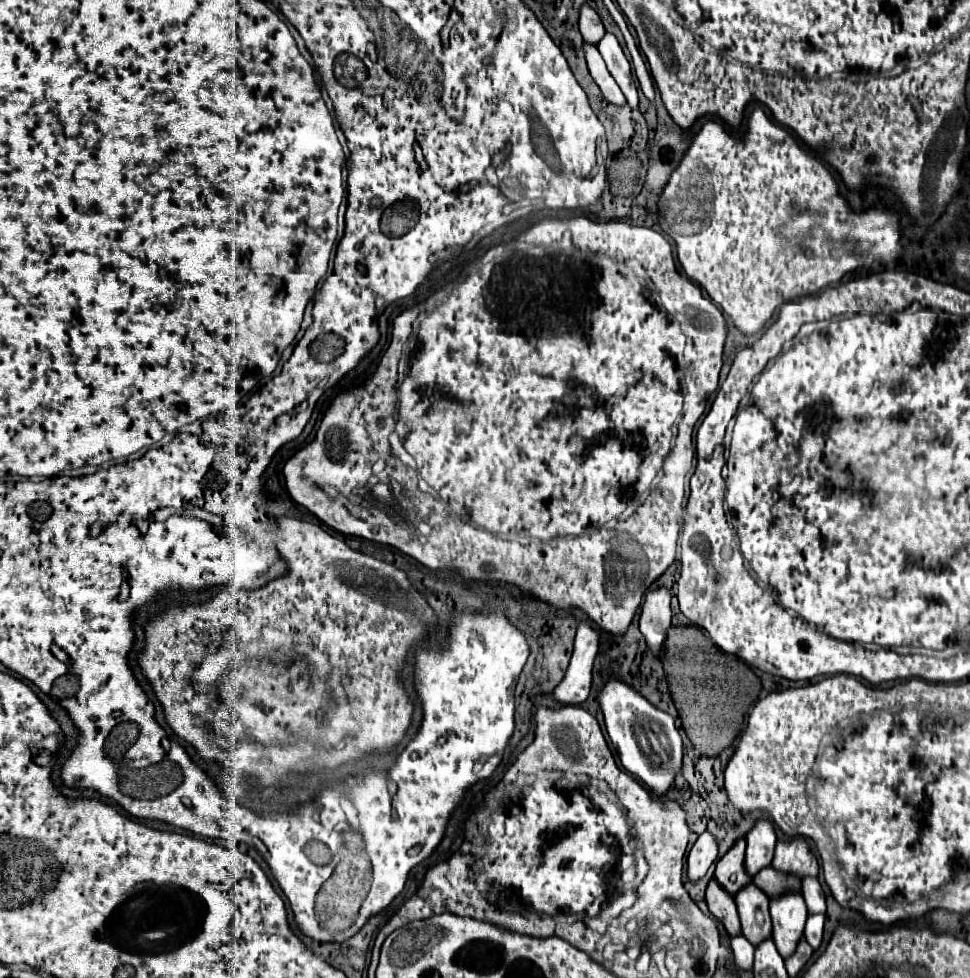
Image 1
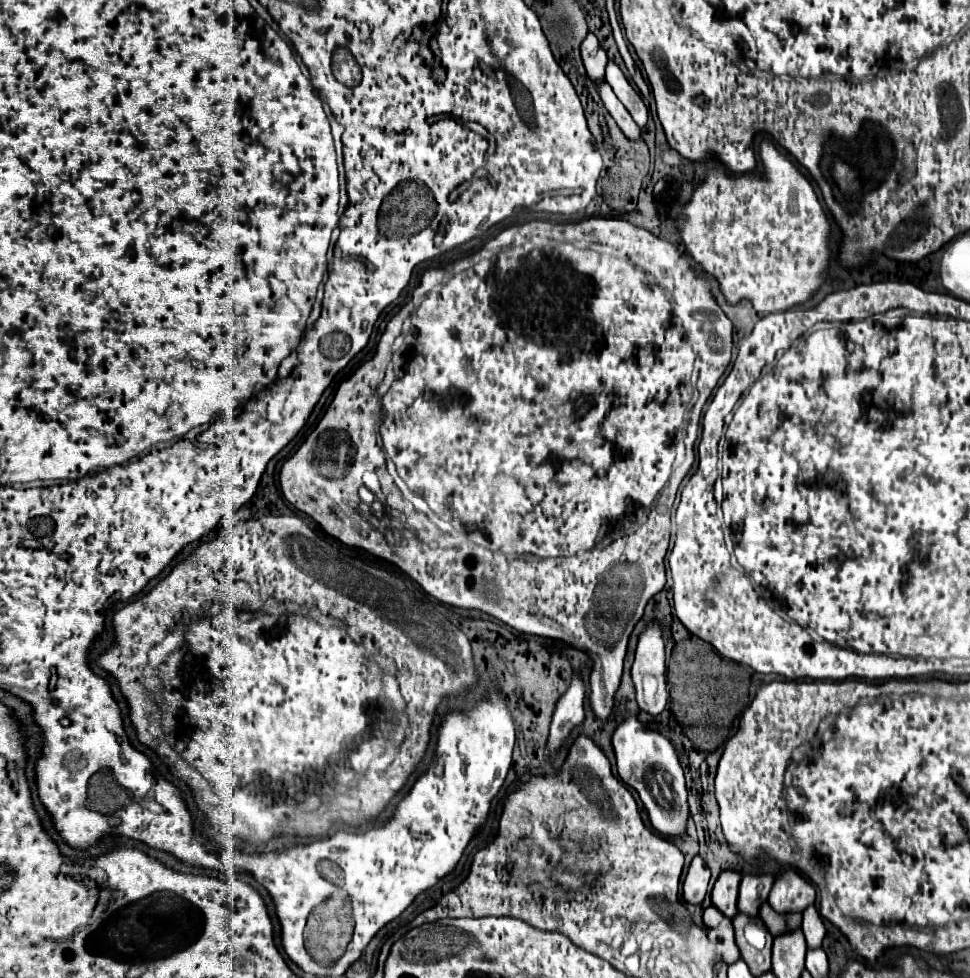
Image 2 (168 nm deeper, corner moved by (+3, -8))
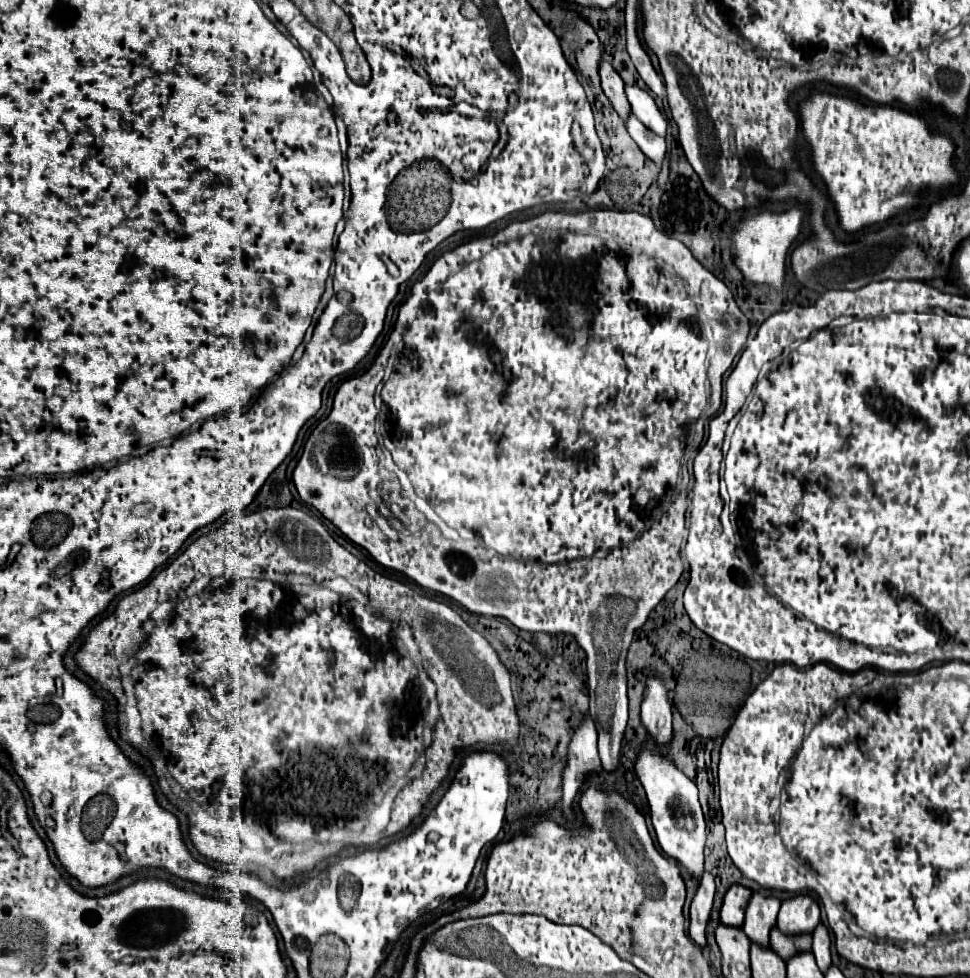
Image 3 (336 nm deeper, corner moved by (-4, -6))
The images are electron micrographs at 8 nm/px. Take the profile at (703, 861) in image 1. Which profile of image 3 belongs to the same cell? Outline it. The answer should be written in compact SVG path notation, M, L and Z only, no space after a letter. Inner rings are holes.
M705 873L701 879L701 885L697 887L697 893L691 901L691 925L689 925L689 937L699 945L707 947L707 923L711 917L713 907L713 895L715 895L715 881L711 873Z

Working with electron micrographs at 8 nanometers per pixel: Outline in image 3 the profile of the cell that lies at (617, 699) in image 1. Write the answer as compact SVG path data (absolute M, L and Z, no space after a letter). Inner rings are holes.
M641 749L637 753L635 771L647 791L647 799L651 807L651 821L653 821L661 849L671 859L681 863L691 873L691 877L699 883L705 871L703 849L705 849L705 839L707 839L707 825L701 813L695 783L687 775L683 775L661 749L653 749L653 751Z

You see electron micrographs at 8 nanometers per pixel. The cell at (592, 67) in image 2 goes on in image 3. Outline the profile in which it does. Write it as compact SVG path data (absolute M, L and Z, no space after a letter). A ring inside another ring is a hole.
M601 61L601 71L599 73L601 73L601 85L603 85L603 91L605 91L607 99L611 101L611 105L619 113L619 117L625 121L631 105L629 105L627 95L625 95L623 79L619 77L619 73L607 61Z

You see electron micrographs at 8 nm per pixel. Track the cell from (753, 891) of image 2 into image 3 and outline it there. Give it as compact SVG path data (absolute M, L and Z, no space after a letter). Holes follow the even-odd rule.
M753 893L743 925L743 931L751 943L757 943L759 947L769 947L769 933L777 923L777 913L779 901L775 897Z

